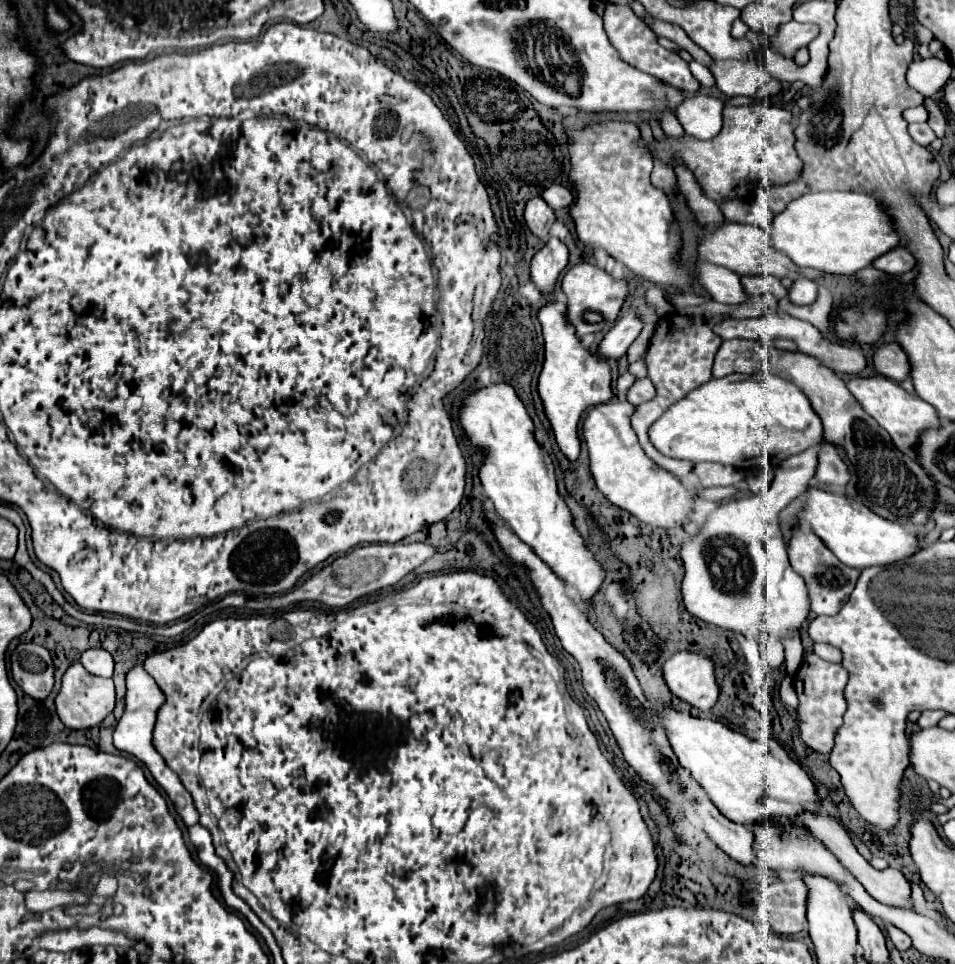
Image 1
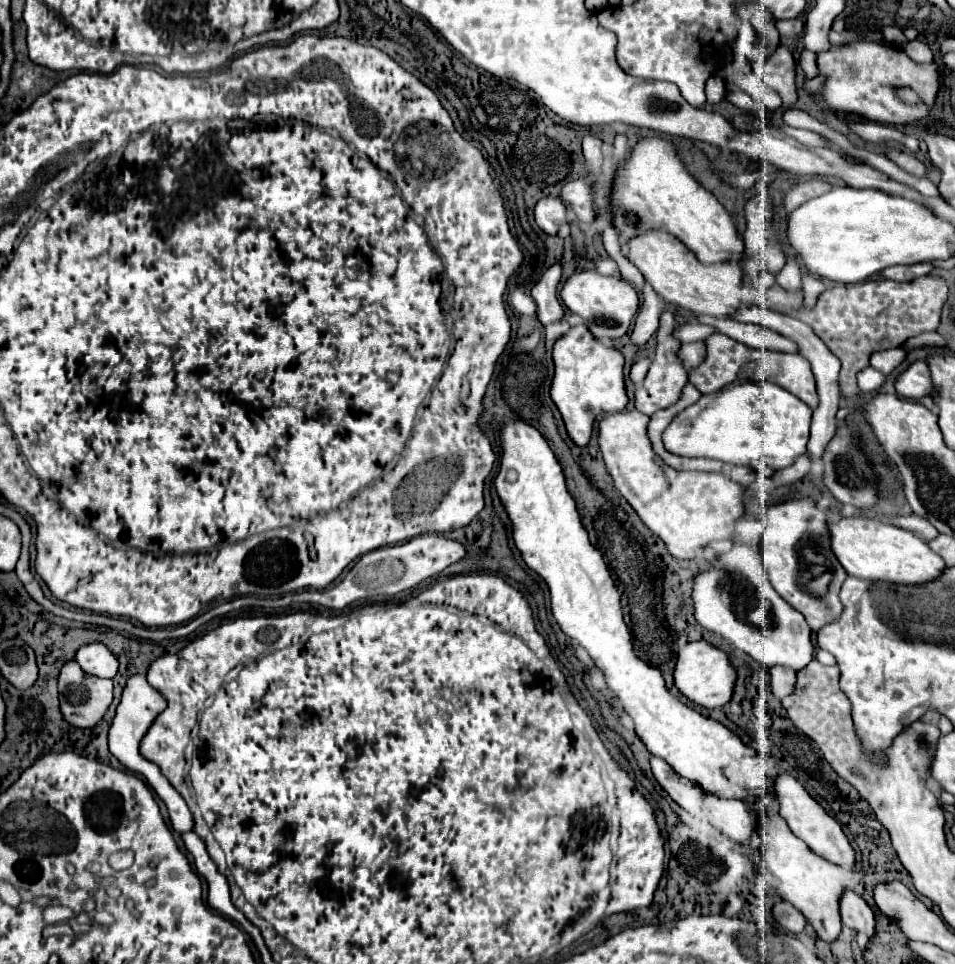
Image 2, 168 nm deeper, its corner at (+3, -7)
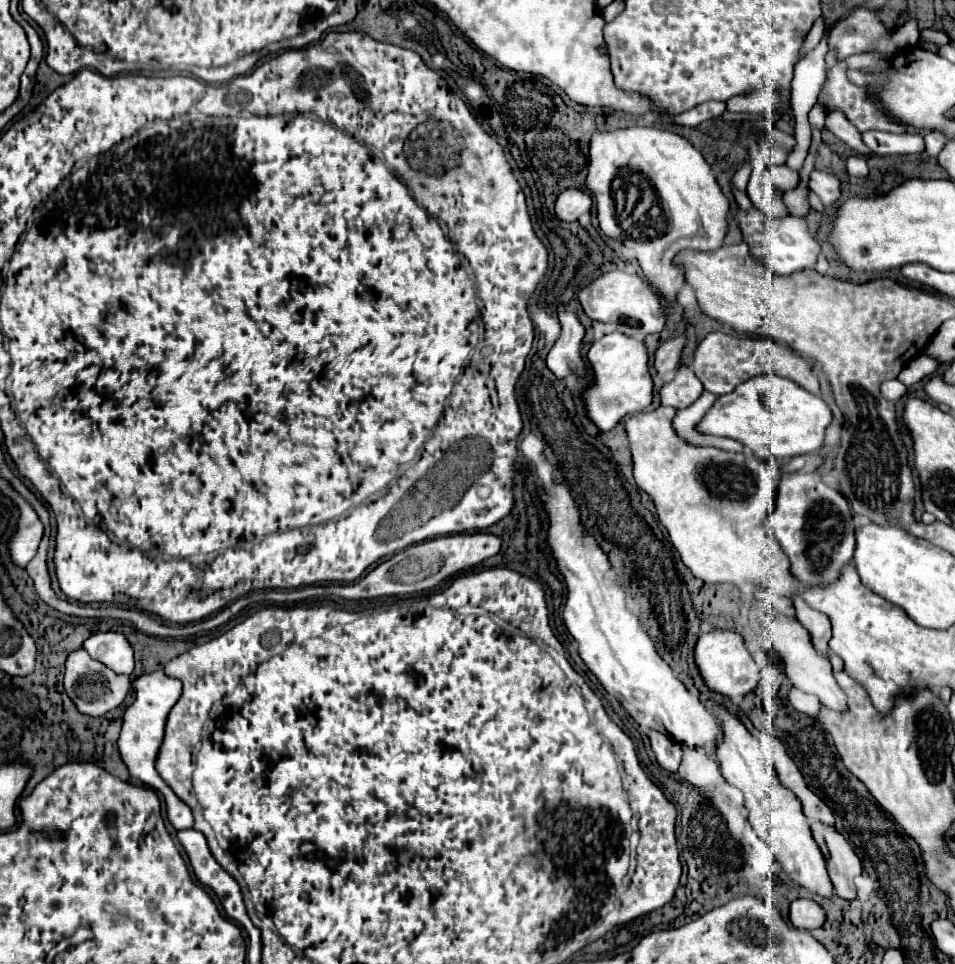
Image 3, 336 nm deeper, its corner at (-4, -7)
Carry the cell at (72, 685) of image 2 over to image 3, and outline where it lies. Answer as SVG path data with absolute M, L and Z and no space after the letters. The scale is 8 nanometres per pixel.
M77 649L67 657L65 663L65 691L75 703L75 707L89 717L101 717L107 711L119 707L129 691L129 675L115 675L99 661L91 659L85 649Z

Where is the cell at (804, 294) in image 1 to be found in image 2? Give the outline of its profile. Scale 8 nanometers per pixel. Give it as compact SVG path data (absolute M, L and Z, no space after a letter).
M788 259L786 265L780 269L780 273L776 275L776 283L784 289L798 289L802 285L802 271L798 261Z

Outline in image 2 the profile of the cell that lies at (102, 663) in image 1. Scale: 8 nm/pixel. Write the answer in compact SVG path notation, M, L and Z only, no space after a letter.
M90 643L80 647L76 661L80 663L84 673L94 677L112 679L118 673L118 659L104 643Z

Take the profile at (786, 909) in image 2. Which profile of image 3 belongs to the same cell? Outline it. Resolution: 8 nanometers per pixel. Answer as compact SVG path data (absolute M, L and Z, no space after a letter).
M795 899L789 907L789 921L797 929L817 929L825 921L823 909L809 899Z

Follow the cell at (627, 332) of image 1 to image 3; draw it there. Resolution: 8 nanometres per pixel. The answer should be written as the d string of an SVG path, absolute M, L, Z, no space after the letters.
M629 127L613 133L593 133L591 161L585 187L597 203L599 227L607 237L621 239L635 251L635 259L649 285L663 301L675 301L683 287L683 271L671 261L681 249L713 251L725 241L729 227L729 199L717 185L717 179L703 155L683 137L659 127Z

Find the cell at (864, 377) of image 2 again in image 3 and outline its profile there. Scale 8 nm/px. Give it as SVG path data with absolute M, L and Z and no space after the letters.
M887 379L881 383L881 395L889 401L899 401L905 395L905 385L899 379Z

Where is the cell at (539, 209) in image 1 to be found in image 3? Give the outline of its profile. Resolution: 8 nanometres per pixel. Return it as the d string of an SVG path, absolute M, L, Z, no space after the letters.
M567 189L555 201L555 217L559 221L573 223L583 213L587 213L591 209L591 205L593 205L593 199L589 193L583 193L579 189Z

